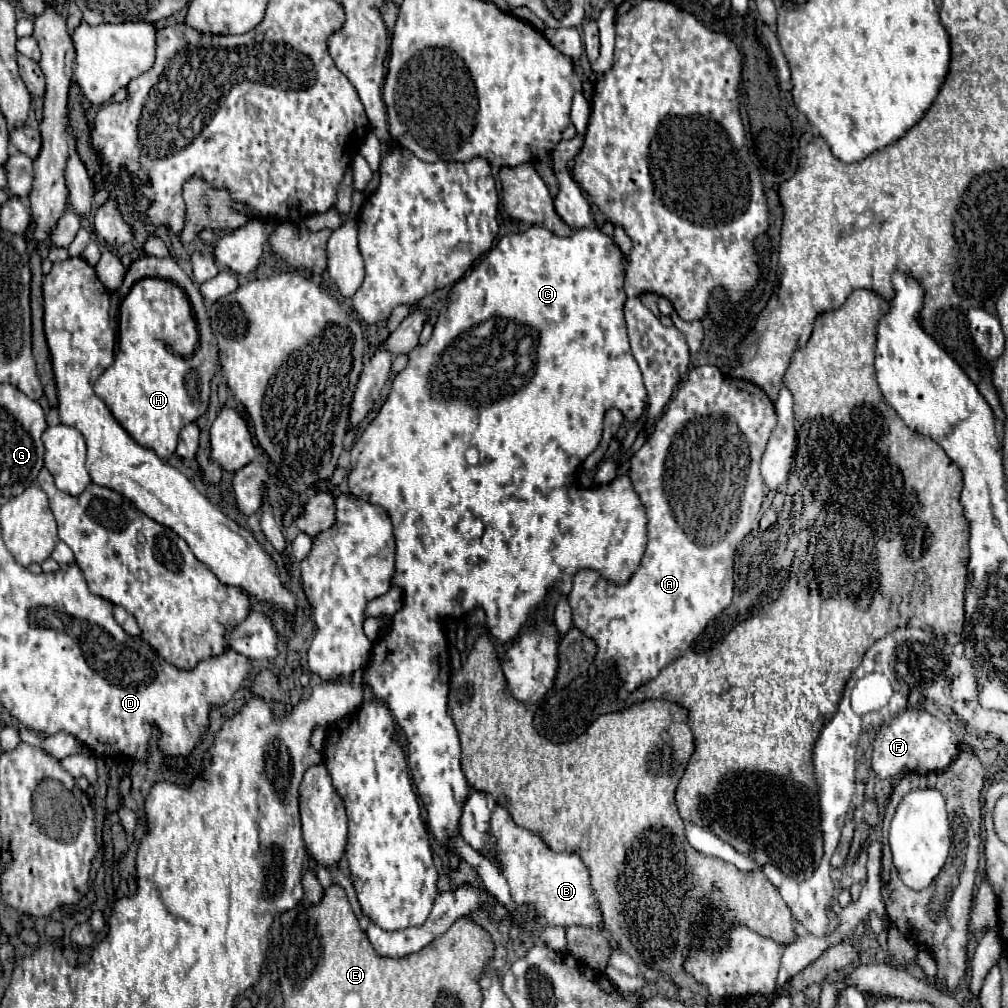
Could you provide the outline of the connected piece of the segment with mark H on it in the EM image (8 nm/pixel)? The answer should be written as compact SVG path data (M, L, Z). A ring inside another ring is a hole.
M143 256L135 260L117 292L119 298L123 298L119 308L119 352L115 362L95 382L95 392L137 444L151 448L161 460L169 460L175 454L179 430L203 416L209 406L211 382L219 364L219 350L211 332L207 306L195 282L181 270L173 256ZM191 306L195 310L197 324L203 324L203 344L197 350L199 330L195 326ZM143 332L151 332L165 340L175 354L171 354L163 342Z

